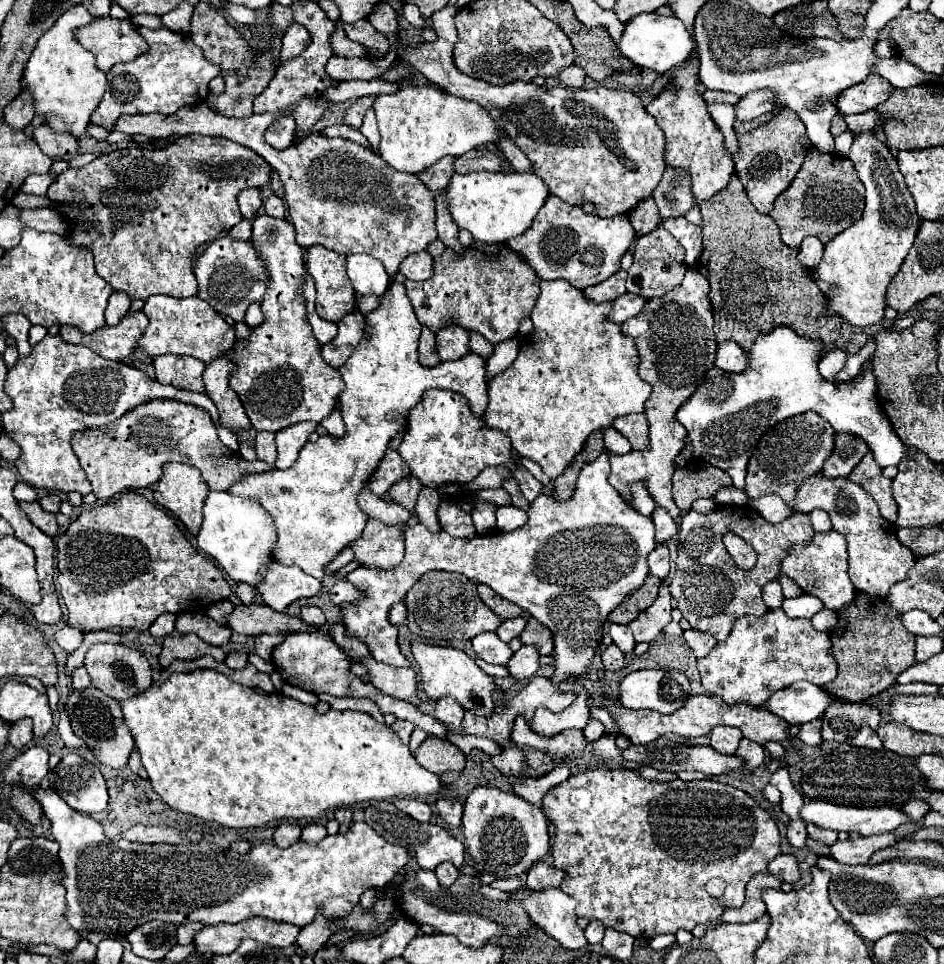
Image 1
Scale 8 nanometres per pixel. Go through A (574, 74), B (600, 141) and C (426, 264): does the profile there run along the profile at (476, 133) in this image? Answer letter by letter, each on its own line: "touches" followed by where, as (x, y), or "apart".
A: apart
B: touches (474, 101)
C: apart

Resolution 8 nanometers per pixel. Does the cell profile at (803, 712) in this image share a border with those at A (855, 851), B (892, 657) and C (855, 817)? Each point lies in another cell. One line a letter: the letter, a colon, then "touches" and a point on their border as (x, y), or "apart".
A: apart
B: touches (828, 692)
C: apart

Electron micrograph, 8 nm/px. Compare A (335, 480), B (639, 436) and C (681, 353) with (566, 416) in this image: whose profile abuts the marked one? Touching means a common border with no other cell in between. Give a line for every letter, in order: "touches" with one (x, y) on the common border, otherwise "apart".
A: touches (487, 398)
B: touches (626, 414)
C: touches (638, 364)

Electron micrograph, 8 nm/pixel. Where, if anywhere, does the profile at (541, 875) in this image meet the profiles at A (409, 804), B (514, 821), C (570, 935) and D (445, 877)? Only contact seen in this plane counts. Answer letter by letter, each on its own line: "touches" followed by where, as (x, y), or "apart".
A: apart
B: touches (532, 865)
C: touches (541, 890)
D: apart

